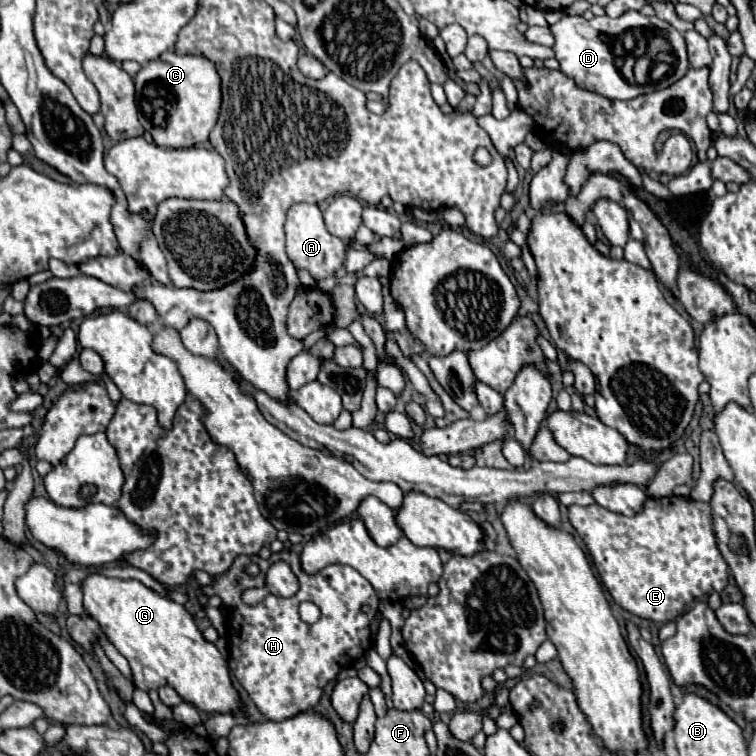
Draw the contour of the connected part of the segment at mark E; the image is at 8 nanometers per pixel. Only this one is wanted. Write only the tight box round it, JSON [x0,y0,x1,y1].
[569,496,729,624]

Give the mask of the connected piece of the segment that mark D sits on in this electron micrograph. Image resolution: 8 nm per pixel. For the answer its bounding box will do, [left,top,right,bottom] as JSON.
[551,12,689,100]

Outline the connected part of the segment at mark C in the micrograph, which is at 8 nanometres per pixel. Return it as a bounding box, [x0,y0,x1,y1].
[135,50,221,148]

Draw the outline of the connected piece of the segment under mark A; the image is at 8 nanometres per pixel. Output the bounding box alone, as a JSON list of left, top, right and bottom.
[285,202,345,280]

